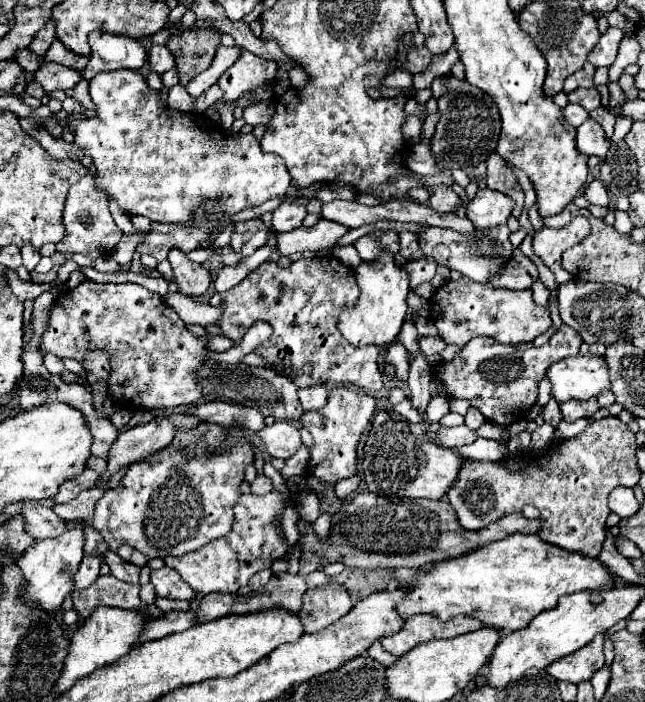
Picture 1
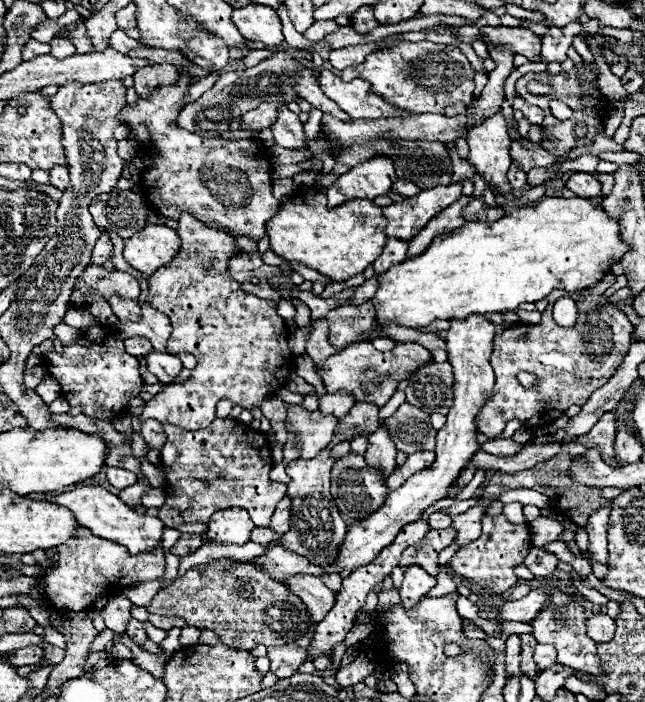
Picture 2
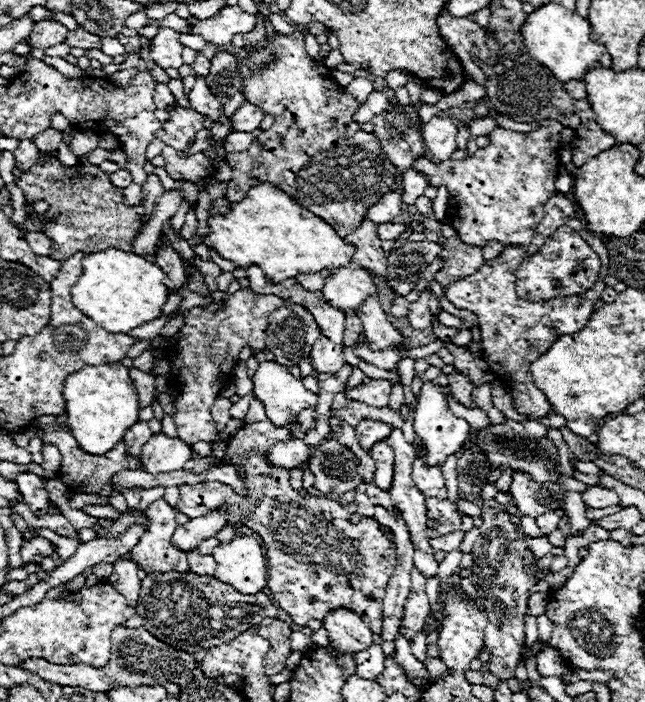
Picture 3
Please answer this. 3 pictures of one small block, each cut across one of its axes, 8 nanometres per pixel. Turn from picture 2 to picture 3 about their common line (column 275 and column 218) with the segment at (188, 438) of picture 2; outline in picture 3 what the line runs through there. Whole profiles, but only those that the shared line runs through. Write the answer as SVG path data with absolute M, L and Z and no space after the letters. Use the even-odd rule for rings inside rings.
M270 420L262 422L252 422L244 424L228 442L226 442L226 456L222 464L240 464L242 470L246 472L244 478L240 478L248 494L240 496L230 488L228 484L222 482L200 482L200 484L180 484L180 502L178 508L188 514L190 518L206 516L214 510L220 508L220 504L226 504L226 514L228 514L228 524L234 526L242 522L246 528L254 530L258 536L262 536L264 546L268 550L268 588L274 594L274 600L278 606L290 614L290 618L298 626L306 626L308 620L324 620L330 610L336 608L346 608L354 614L358 614L368 628L374 634L382 632L382 600L388 588L388 580L396 568L398 562L398 552L396 544L388 538L388 526L382 526L378 520L368 518L358 514L356 504L346 504L342 506L340 502L332 498L314 498L314 496L302 496L298 494L290 482L288 482L288 468L272 466L268 460L268 450L278 444L292 440L290 430L286 428L276 428Z

